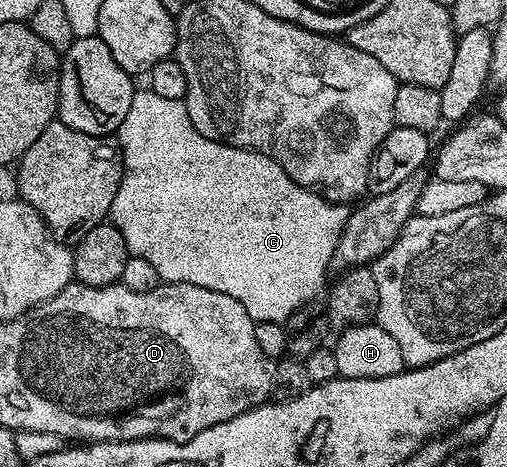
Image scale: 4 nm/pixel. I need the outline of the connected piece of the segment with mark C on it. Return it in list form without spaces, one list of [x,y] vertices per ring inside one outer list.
[[[149,90],[136,91],[133,106],[129,106],[129,114],[125,114],[125,122],[121,122],[119,127],[117,147],[123,161],[123,177],[121,186],[117,186],[117,198],[113,198],[109,220],[117,226],[117,230],[121,230],[121,238],[125,238],[128,253],[150,262],[157,270],[160,281],[168,284],[205,286],[205,290],[229,294],[229,298],[237,298],[237,302],[245,306],[251,320],[278,324],[290,321],[301,305],[312,303],[318,297],[315,295],[324,291],[328,283],[327,272],[332,271],[331,259],[337,250],[337,242],[345,230],[345,222],[349,215],[347,204],[335,204],[310,188],[302,188],[297,182],[293,182],[293,178],[289,178],[289,174],[285,174],[285,170],[277,161],[265,154],[248,148],[234,148],[213,138],[205,138],[205,134],[201,134],[197,126],[193,126],[184,101],[161,98],[161,94],[153,94]]]

